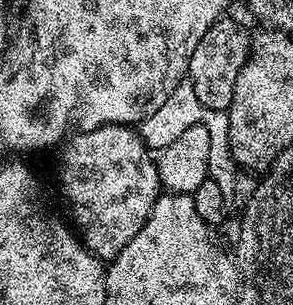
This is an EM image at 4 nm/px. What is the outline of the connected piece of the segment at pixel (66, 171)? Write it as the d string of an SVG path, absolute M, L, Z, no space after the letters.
M106 123L93 132L79 132L64 144L64 149L61 187L69 202L68 218L91 254L102 261L112 261L127 241L143 229L157 196L162 194L154 156L132 126L119 123Z

